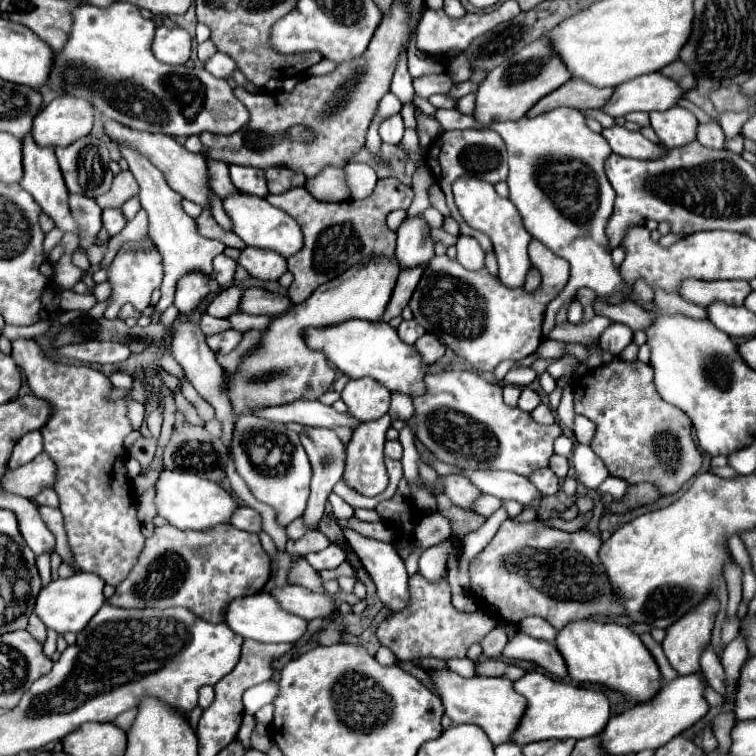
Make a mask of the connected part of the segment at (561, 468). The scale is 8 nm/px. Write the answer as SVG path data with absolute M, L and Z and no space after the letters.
M554 454L552 460L550 460L550 470L552 470L560 480L564 480L564 478L566 478L566 472L568 472L568 460Z

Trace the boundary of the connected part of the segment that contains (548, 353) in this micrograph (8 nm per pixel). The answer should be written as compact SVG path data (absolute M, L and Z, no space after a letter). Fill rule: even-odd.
M542 342L536 350L538 358L559 359L564 354L564 344L562 342Z

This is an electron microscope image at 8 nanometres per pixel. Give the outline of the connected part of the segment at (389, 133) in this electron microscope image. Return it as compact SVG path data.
M400 114L390 116L388 120L384 120L384 122L380 124L380 136L382 136L382 142L388 142L388 144L400 144L402 134L404 134L404 124L402 124L402 116L400 116Z

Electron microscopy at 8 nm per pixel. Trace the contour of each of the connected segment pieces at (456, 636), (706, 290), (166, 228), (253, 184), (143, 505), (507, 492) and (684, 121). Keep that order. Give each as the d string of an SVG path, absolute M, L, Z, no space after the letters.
M420 572L408 578L410 584L410 606L400 614L392 614L378 626L378 640L382 646L388 646L398 660L416 660L416 658L464 658L470 644L480 642L494 626L496 618L488 610L476 610L472 614L458 612L450 602L448 582L436 580L428 582Z
M688 280L680 288L682 298L700 304L704 308L710 306L712 302L730 302L730 306L742 306L750 292L752 288L746 280L736 280L736 282Z
M120 146L120 154L128 162L130 172L134 174L134 178L138 180L138 186L140 186L140 194L138 196L140 196L142 208L148 212L148 222L150 222L148 224L148 234L150 234L152 242L156 244L156 248L160 250L160 256L162 256L164 280L162 280L162 286L160 286L162 298L156 304L156 310L158 312L164 312L172 304L172 294L174 294L176 282L184 274L188 274L188 272L204 272L204 276L212 278L212 260L226 246L222 242L218 242L218 240L208 240L208 238L202 238L200 236L200 232L196 230L194 218L190 218L182 210L182 206L180 206L182 196L176 194L166 184L164 174L156 166L152 166L152 162L148 162L148 158L136 154L136 150L128 150L128 146Z
M232 164L232 166L230 166L230 178L232 178L234 186L236 186L240 192L244 192L244 194L268 196L264 170L260 170L260 168L250 168L250 166Z
M154 486L148 488L140 498L137 499L137 516L142 524L152 522L156 517L157 510L154 504Z
M426 452L426 456L434 462L434 470L444 476L444 474L450 474L450 472L456 472L456 474L464 474L470 478L470 482L474 486L478 486L484 494L492 494L500 500L516 500L524 506L528 506L530 502L534 502L536 498L544 498L544 494L524 476L520 474L514 474L514 472L492 472L492 470L460 470L460 468L454 468L454 466L448 466L440 460L436 460L430 452Z
M674 106L666 112L652 112L650 124L660 138L660 144L666 148L686 146L688 142L696 140L698 120L690 110Z

